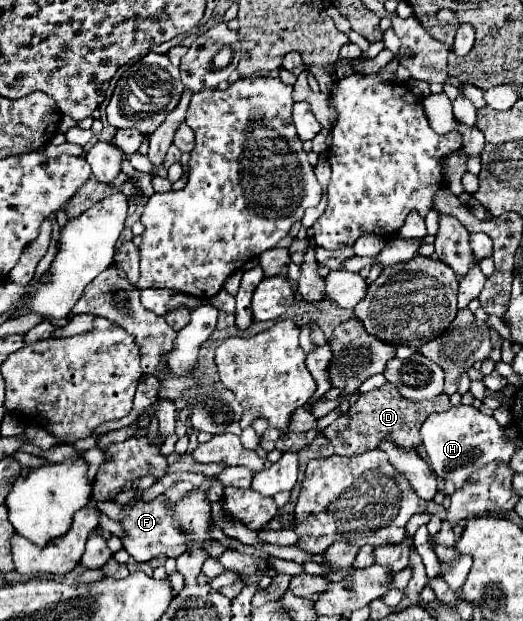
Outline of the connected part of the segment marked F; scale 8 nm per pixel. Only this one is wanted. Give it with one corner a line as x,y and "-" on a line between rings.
177,482
177,486
171,486
153,502
137,500
127,506
121,506
121,504
109,500
109,502
101,502
99,510
123,526
123,530
125,530
123,548
137,562
147,562
159,554
165,554
167,558
177,558
185,552
185,536
181,536
181,530
177,530
177,524
169,518
169,506
173,506
173,502
177,502
177,498
187,494
191,488
193,488
193,484
189,484
189,482

